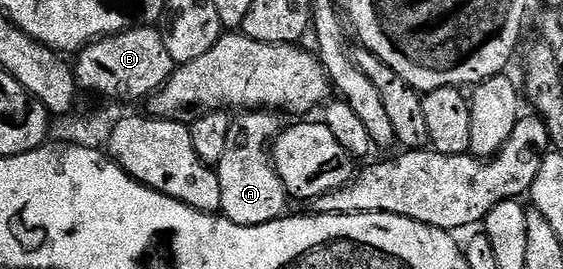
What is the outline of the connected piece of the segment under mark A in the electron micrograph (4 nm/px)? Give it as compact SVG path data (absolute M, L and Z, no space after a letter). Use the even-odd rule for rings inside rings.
M243 111L232 120L229 127L229 143L225 146L225 156L217 166L221 183L221 213L238 225L264 225L278 221L288 212L289 194L277 175L273 160L273 142L281 132L280 114L275 111Z

